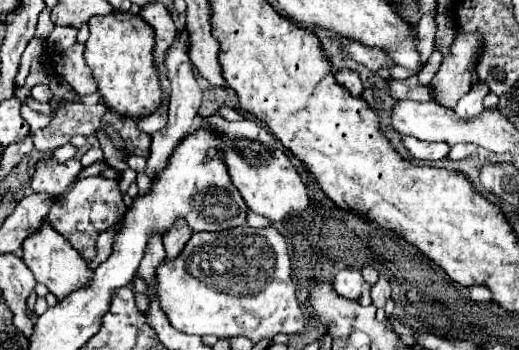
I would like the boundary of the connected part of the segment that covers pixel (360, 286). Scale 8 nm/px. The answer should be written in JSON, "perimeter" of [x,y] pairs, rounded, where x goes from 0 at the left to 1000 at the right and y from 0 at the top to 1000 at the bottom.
{"perimeter":[[[661,769],[645,786],[642,826],[676,860],[688,860],[692,871],[715,871],[715,814],[696,791],[688,769]]]}

